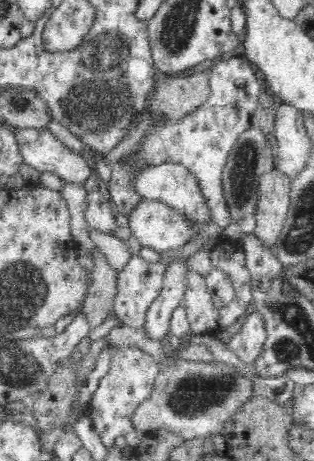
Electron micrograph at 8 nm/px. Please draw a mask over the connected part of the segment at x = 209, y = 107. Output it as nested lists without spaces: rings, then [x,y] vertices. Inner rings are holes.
[[[240,53],[219,58],[219,61],[210,69],[209,84],[211,93],[203,105],[178,121],[167,123],[162,128],[153,129],[143,138],[137,148],[141,150],[141,162],[149,162],[151,166],[158,166],[158,164],[163,163],[178,163],[192,170],[195,177],[202,182],[204,193],[209,199],[209,204],[212,205],[214,222],[222,228],[226,228],[231,222],[228,219],[228,211],[224,206],[224,199],[222,199],[222,183],[220,183],[222,170],[227,164],[230,152],[238,142],[240,134],[252,126],[251,118],[256,106],[258,106],[264,85],[254,66]]]

